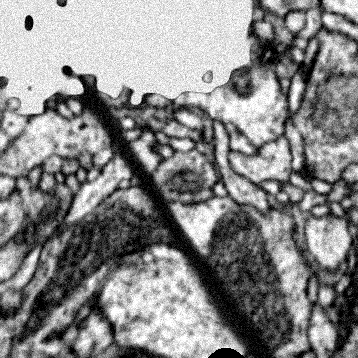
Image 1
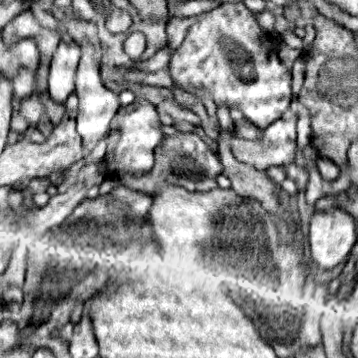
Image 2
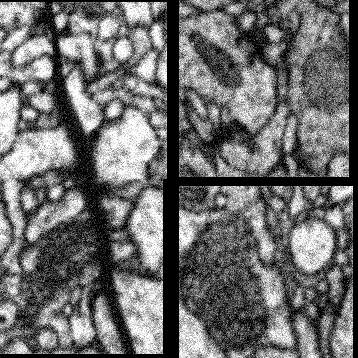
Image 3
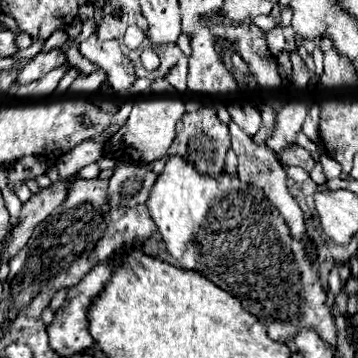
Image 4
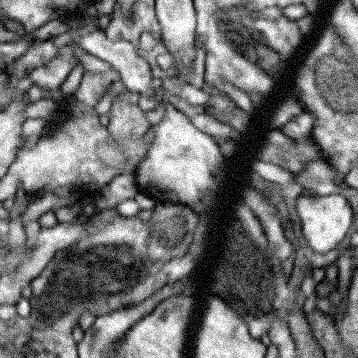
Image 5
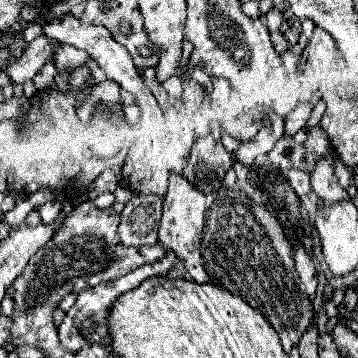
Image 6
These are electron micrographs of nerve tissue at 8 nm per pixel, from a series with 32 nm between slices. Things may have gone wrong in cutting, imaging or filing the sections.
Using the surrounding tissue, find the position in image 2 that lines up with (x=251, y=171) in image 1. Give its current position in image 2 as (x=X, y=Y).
(x=256, y=159)

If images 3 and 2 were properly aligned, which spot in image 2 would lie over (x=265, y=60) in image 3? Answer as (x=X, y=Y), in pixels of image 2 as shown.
(x=282, y=60)

